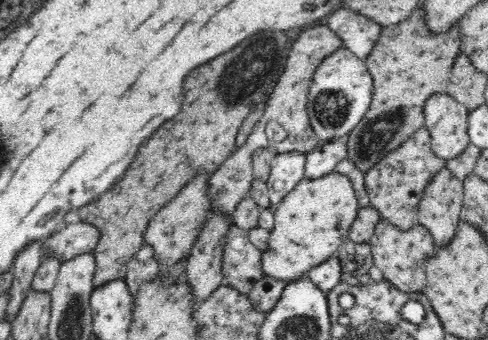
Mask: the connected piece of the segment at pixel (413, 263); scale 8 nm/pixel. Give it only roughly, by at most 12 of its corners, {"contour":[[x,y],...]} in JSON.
{"contour":[[381,219],[368,244],[396,289],[423,291],[434,238]]}

